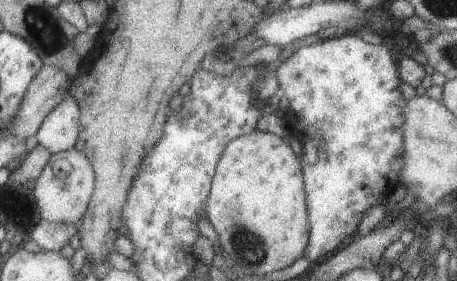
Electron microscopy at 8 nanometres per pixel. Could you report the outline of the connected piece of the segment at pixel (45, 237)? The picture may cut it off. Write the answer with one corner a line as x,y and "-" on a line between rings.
41,219
32,229
30,239
34,240
44,251
58,252
68,244
68,239
76,233
76,230
74,224
49,222

